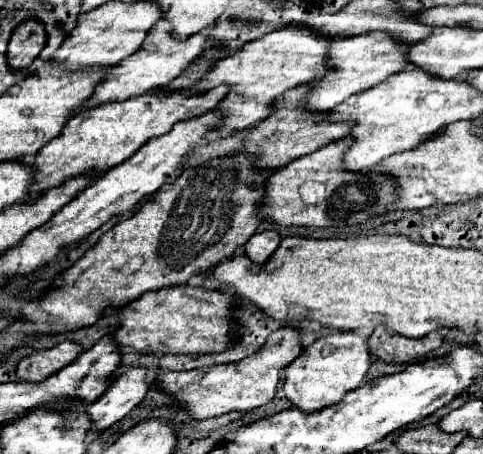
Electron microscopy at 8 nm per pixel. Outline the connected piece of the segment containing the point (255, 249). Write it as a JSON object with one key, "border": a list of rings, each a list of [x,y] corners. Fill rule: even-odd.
{"border":[[[265,230],[265,232],[253,234],[253,238],[249,238],[249,242],[245,244],[245,254],[253,262],[263,264],[269,260],[269,256],[273,256],[273,252],[277,250],[279,244],[281,244],[281,236],[273,230]]]}

